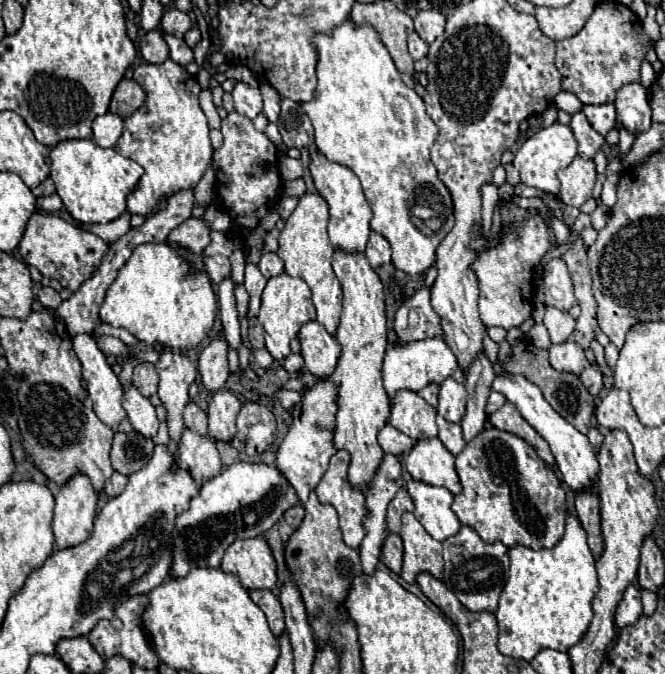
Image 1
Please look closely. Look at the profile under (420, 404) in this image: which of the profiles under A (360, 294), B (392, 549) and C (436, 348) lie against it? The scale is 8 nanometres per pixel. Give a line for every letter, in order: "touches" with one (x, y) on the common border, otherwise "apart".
A: touches (389, 411)
B: apart
C: touches (404, 389)

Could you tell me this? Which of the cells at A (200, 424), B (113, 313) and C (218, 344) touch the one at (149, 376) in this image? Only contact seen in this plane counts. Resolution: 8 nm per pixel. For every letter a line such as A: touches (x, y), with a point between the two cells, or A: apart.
A: apart
B: apart
C: apart

